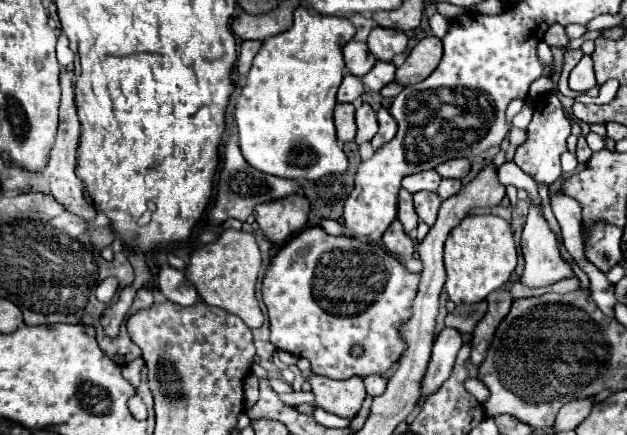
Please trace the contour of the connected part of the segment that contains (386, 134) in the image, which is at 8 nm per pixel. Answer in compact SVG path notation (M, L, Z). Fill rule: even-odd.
M380 109L380 111L378 111L378 123L380 123L380 129L378 129L378 133L374 135L374 139L370 141L374 149L378 149L378 147L382 147L384 143L388 143L390 139L394 139L394 135L396 135L396 131L398 131L394 117L392 117L386 109Z

